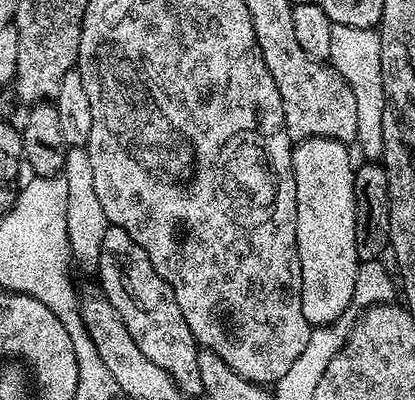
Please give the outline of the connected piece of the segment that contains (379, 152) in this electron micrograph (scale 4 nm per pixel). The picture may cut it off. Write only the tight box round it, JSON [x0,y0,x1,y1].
[330,26,383,159]

